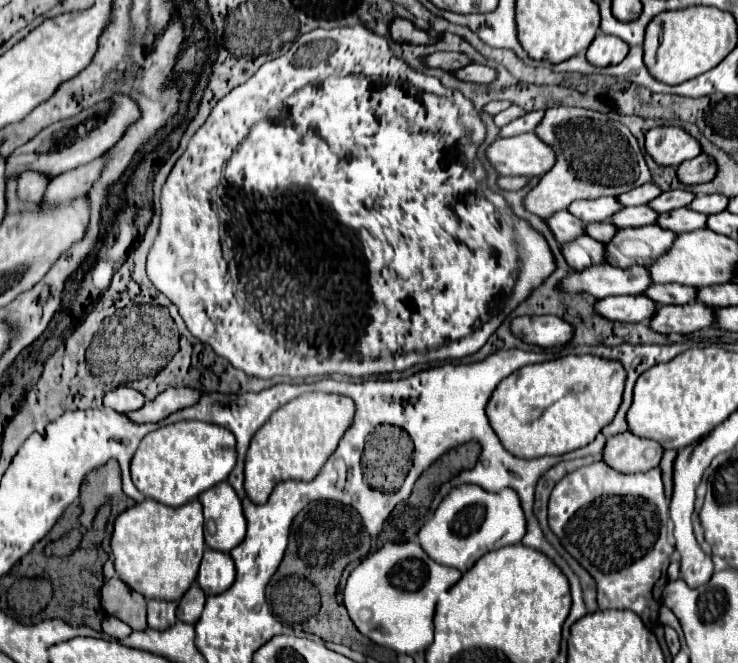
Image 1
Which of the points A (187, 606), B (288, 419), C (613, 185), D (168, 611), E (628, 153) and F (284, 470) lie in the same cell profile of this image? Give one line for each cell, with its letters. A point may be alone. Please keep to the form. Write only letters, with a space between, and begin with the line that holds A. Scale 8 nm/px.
A
B F
C E
D

